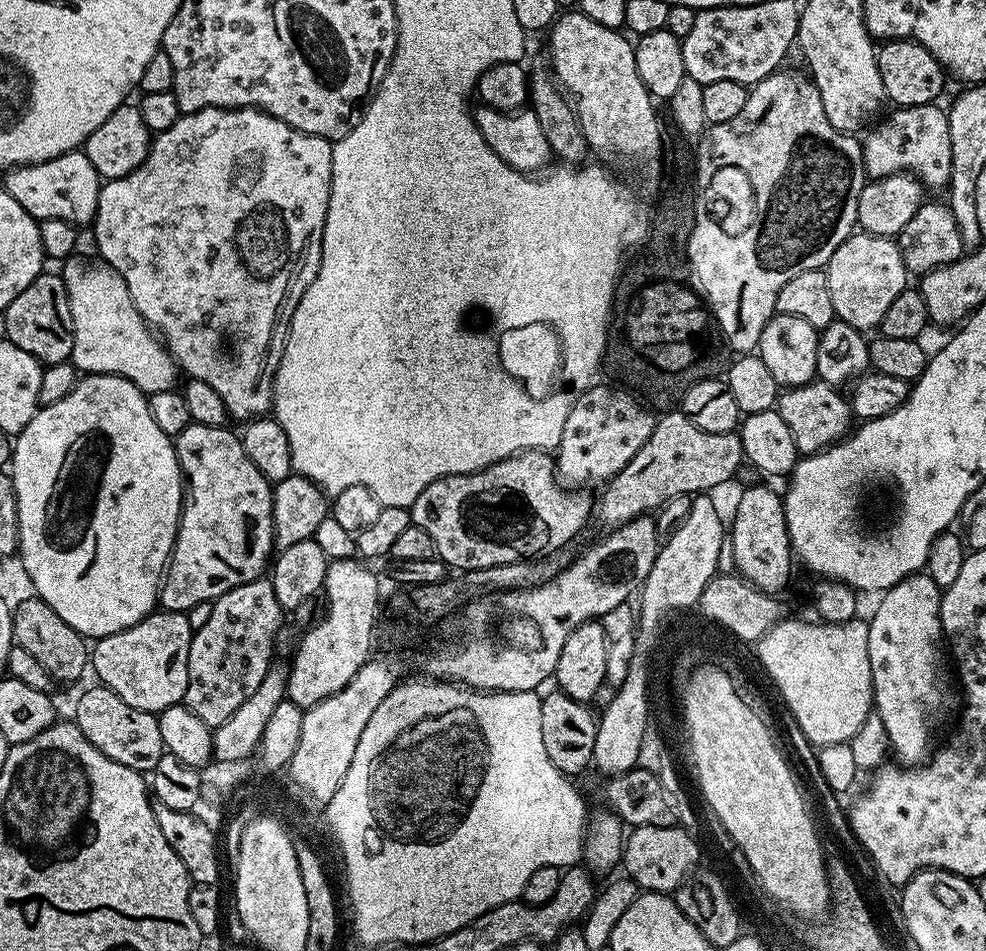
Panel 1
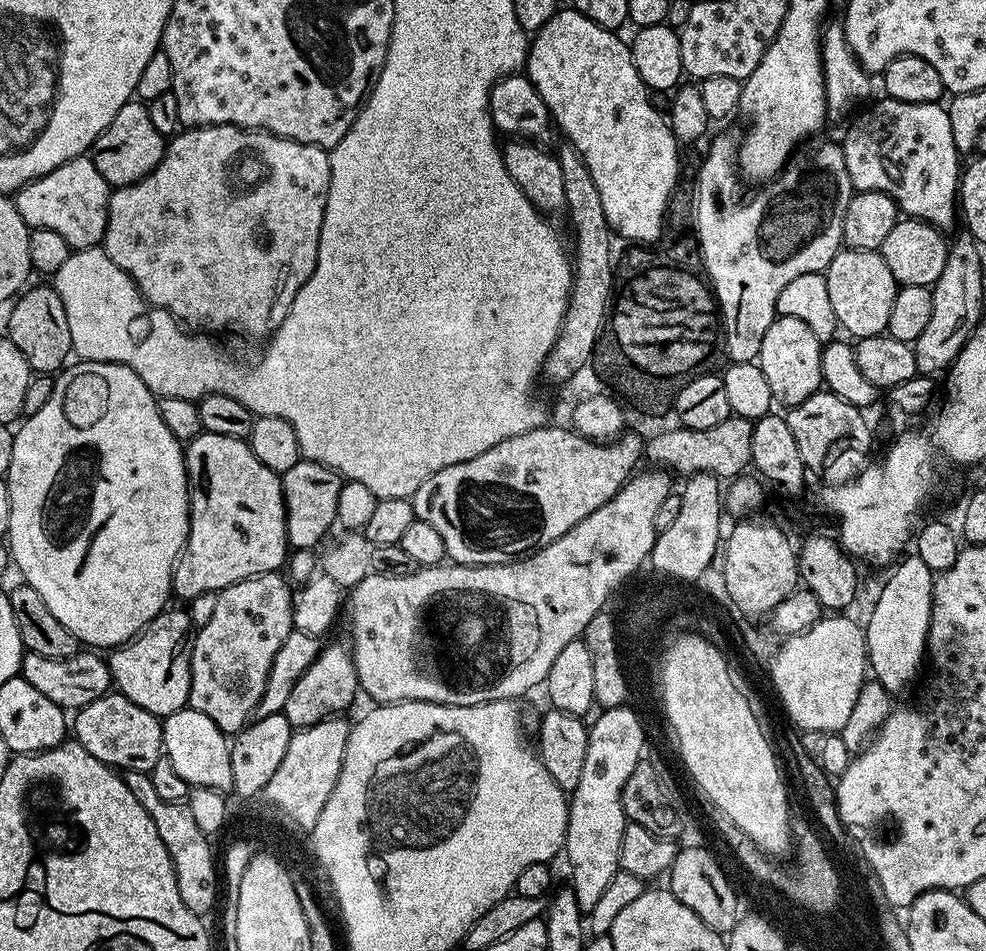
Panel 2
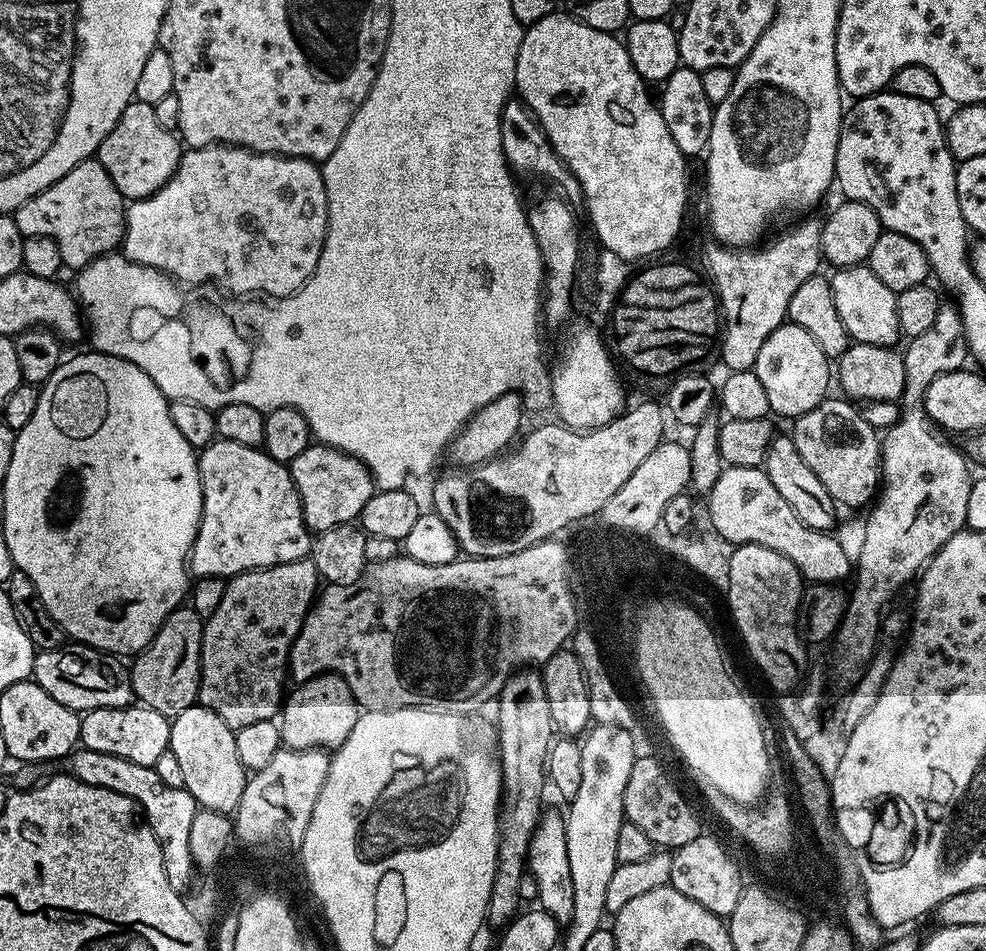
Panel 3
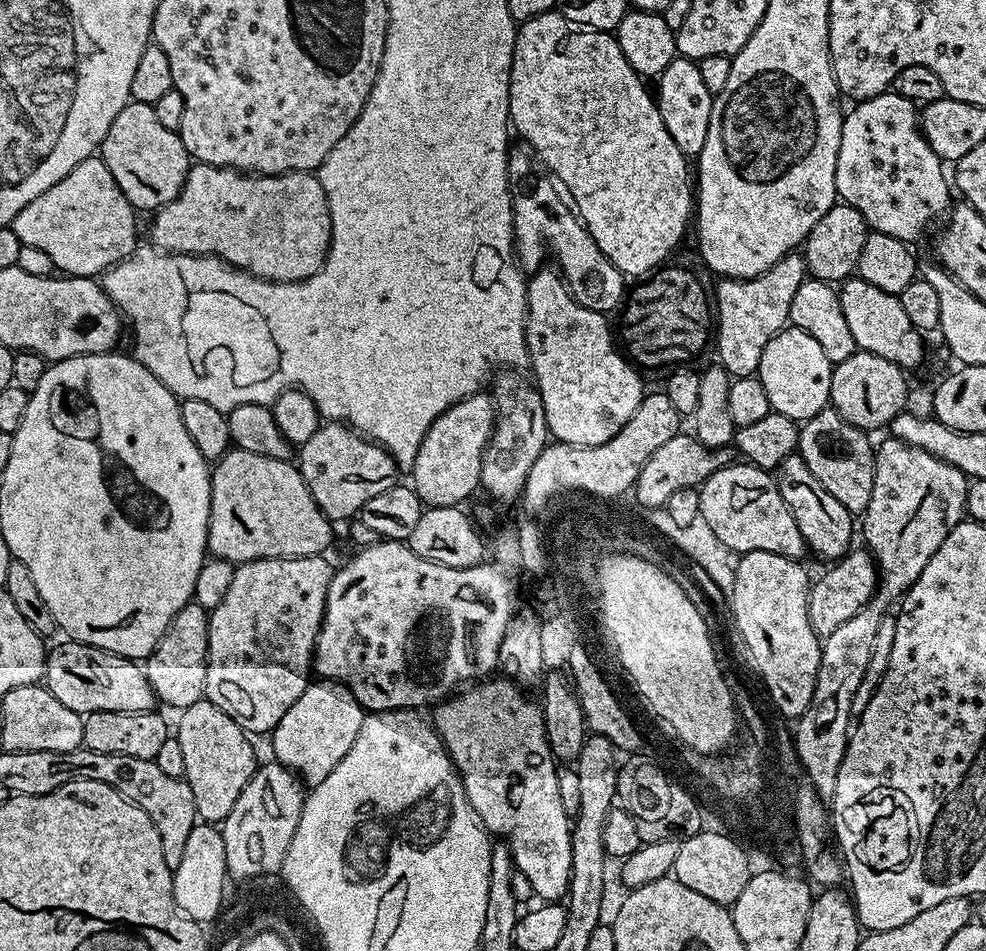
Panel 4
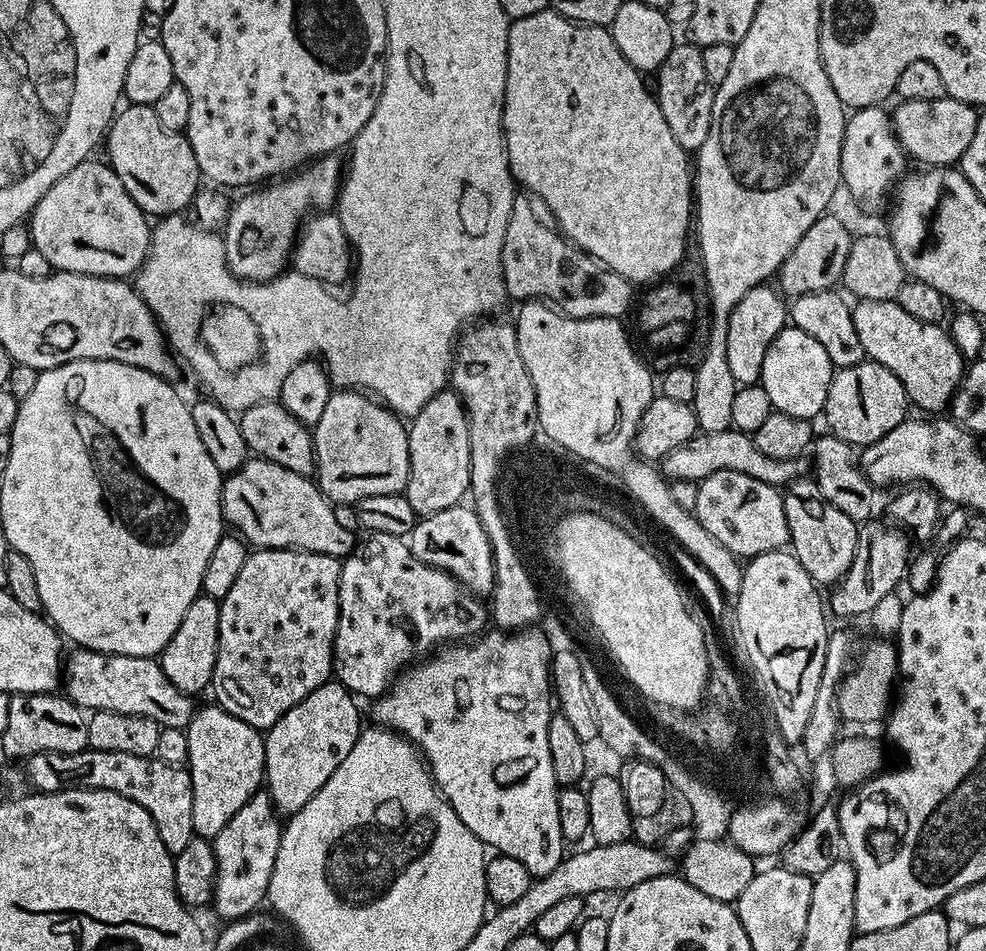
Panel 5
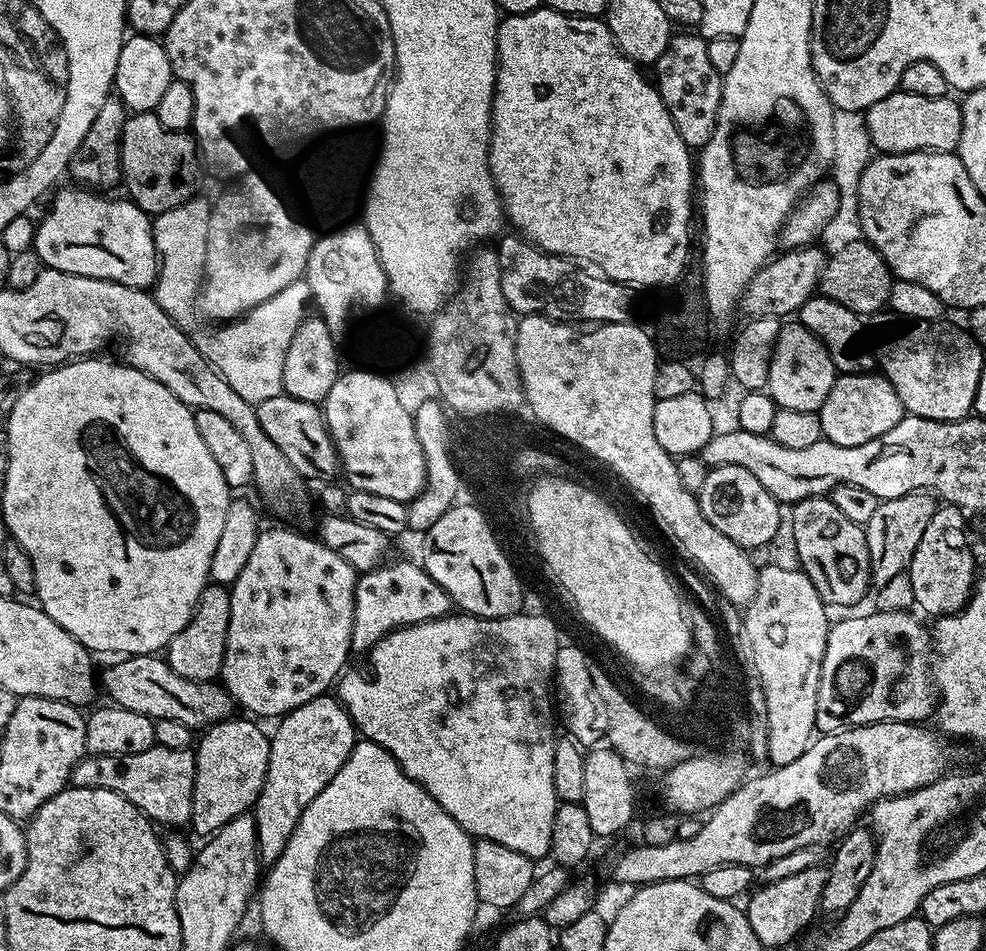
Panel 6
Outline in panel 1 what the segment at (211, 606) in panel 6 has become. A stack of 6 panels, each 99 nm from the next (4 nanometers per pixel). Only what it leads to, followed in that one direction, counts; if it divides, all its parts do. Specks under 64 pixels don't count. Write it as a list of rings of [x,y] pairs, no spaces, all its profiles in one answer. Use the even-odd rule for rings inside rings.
[[[153,611],[124,632],[99,637],[90,648],[91,671],[96,671],[103,687],[114,690],[134,710],[165,712],[186,694],[193,631],[185,613]]]

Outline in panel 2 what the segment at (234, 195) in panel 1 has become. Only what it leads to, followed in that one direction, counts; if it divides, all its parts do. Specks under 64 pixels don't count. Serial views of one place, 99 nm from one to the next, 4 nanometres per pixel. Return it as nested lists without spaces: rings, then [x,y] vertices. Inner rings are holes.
[[[205,124],[181,130],[167,141],[164,157],[149,176],[142,178],[137,184],[127,184],[125,188],[117,188],[109,195],[108,225],[102,241],[103,250],[114,262],[114,266],[118,266],[134,281],[138,291],[152,307],[166,310],[176,317],[181,325],[192,330],[207,330],[209,333],[229,328],[232,332],[241,332],[244,336],[253,336],[254,339],[263,341],[280,329],[282,322],[288,317],[288,311],[298,290],[303,284],[308,283],[310,274],[316,269],[318,242],[330,182],[328,157],[329,153],[325,149],[313,144],[294,142],[269,132],[261,132],[254,128],[239,128],[233,124]]]

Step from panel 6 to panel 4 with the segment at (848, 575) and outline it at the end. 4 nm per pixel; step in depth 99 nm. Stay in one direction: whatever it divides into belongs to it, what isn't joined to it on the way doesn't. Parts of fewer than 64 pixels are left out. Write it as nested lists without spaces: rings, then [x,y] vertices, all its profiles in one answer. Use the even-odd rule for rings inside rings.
[[[798,454],[786,458],[779,468],[775,469],[774,479],[790,514],[794,514],[794,522],[798,522],[798,530],[802,530],[802,538],[809,549],[812,548],[820,556],[825,556],[828,562],[835,562],[849,551],[852,540],[853,513],[838,502],[831,494],[822,490],[822,482],[810,474],[810,466]]]

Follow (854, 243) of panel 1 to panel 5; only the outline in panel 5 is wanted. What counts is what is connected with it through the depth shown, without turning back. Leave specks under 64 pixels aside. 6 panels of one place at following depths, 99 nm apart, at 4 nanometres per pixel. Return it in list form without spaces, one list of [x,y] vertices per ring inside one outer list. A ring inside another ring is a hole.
[[[862,300],[853,307],[852,317],[854,326],[858,329],[858,338],[862,341],[862,350],[867,359],[873,360],[875,364],[886,366],[898,382],[906,390],[909,401],[921,408],[924,414],[940,414],[952,403],[952,396],[959,386],[960,380],[966,371],[966,357],[958,350],[958,346],[952,340],[951,331],[940,324],[930,322],[918,322],[898,306],[895,300]]]

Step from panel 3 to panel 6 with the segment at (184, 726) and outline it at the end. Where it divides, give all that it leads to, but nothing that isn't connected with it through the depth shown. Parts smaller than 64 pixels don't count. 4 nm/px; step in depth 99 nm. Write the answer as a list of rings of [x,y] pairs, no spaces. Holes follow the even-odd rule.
[[[233,718],[231,720],[223,720],[217,724],[209,724],[207,728],[203,729],[201,738],[199,737],[198,743],[195,745],[194,751],[196,754],[196,781],[194,782],[194,810],[192,811],[192,823],[190,825],[191,831],[194,830],[200,835],[200,838],[207,838],[216,831],[226,822],[230,822],[234,818],[245,815],[255,805],[256,800],[260,796],[260,791],[264,789],[264,779],[266,778],[266,770],[268,769],[268,755],[270,754],[270,736],[266,731],[263,732],[259,728],[257,721],[252,718],[244,718],[248,720],[239,720],[239,718]]]

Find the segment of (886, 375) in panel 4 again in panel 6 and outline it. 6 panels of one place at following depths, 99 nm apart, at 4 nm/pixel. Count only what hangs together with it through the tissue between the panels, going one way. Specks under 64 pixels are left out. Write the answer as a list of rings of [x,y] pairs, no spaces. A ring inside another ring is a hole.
[[[863,372],[849,376],[837,375],[834,386],[830,386],[830,394],[826,394],[826,402],[822,402],[819,410],[822,418],[822,434],[825,440],[838,446],[862,446],[862,442],[870,442],[874,438],[882,438],[886,430],[894,430],[906,413],[894,386],[883,374]]]

